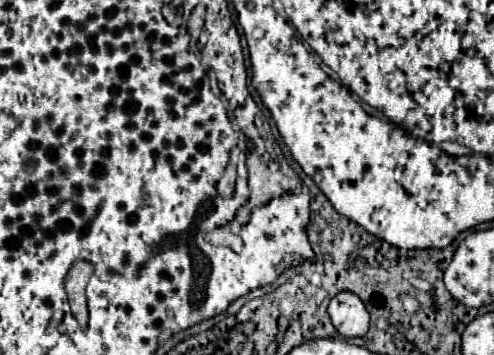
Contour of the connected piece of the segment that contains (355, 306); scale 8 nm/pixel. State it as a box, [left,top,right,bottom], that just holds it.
[328,291,370,337]

